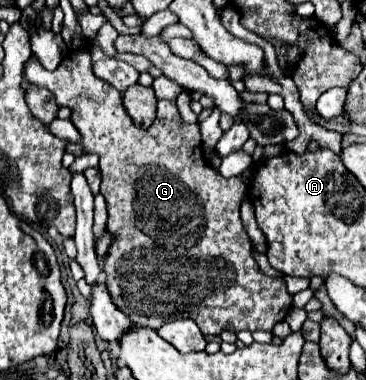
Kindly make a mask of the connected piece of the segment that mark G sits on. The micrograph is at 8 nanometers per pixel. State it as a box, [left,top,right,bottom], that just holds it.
[25,48,291,336]

